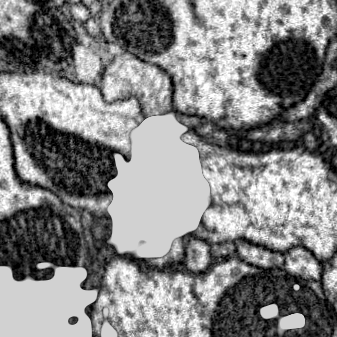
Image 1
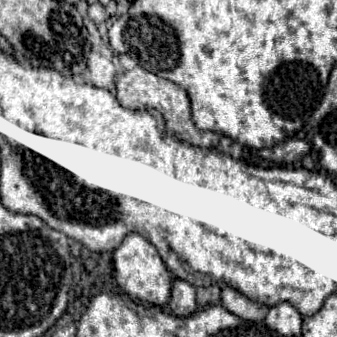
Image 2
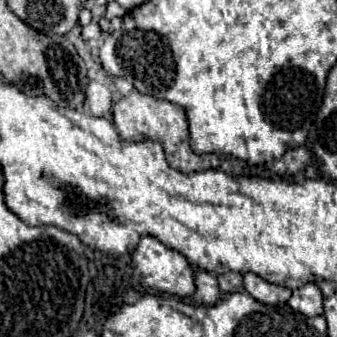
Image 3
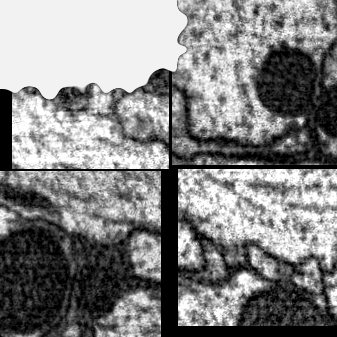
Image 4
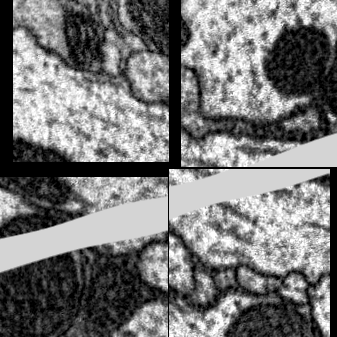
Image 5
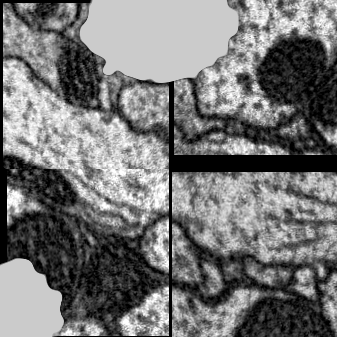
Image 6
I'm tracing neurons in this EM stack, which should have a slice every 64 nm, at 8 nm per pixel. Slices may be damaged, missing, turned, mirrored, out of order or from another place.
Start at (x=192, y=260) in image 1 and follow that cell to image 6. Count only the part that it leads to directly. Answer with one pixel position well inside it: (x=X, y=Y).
(x=215, y=285)

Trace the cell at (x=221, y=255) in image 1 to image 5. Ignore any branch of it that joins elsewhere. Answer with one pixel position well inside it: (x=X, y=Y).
(x=226, y=279)

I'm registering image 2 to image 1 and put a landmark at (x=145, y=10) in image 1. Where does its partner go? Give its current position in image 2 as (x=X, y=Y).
(x=156, y=29)

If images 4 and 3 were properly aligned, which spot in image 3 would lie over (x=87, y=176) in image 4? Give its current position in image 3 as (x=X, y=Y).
(x=100, y=186)

